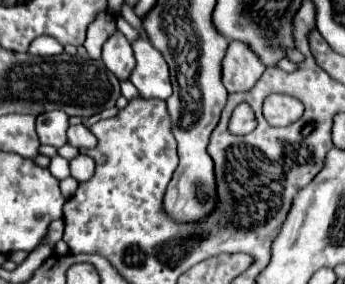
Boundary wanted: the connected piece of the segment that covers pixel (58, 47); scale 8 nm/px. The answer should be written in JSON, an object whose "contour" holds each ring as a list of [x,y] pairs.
{"contour":[[[39,37],[31,43],[29,47],[29,53],[31,55],[61,55],[63,53],[63,45],[59,41],[55,41],[53,37]]]}

